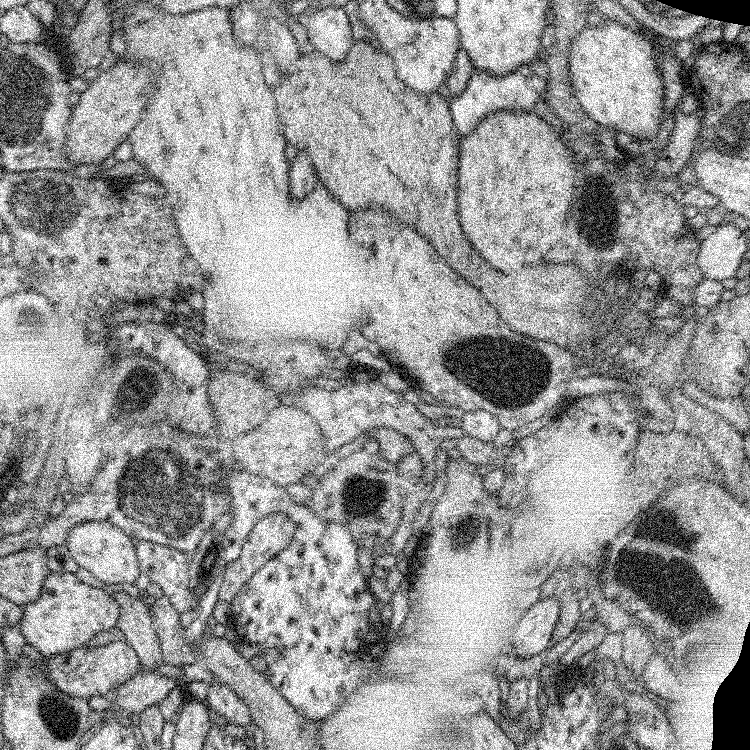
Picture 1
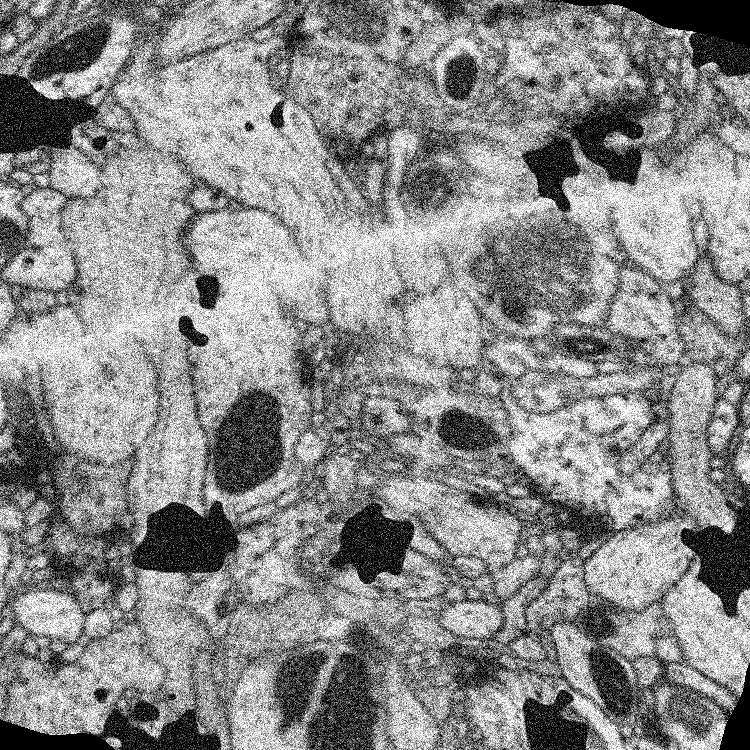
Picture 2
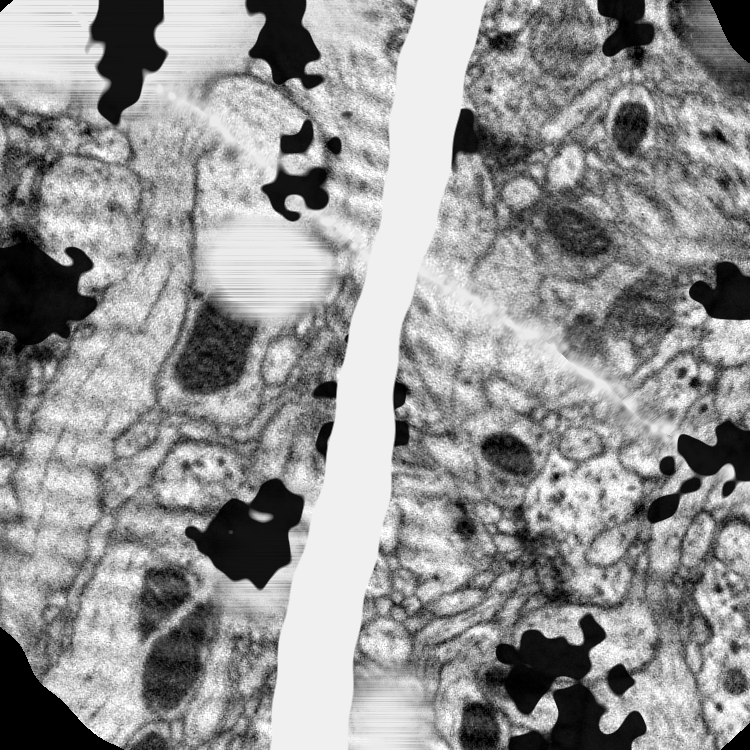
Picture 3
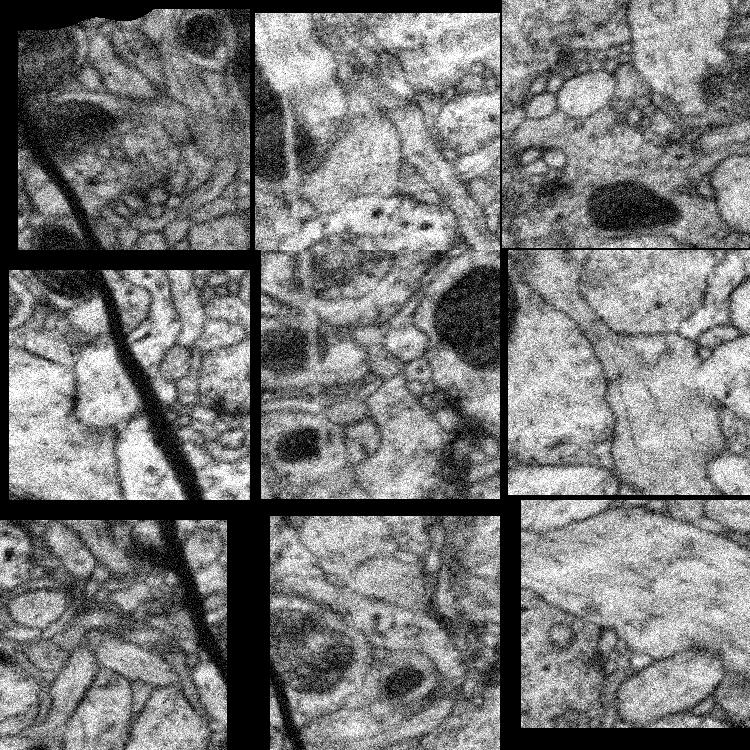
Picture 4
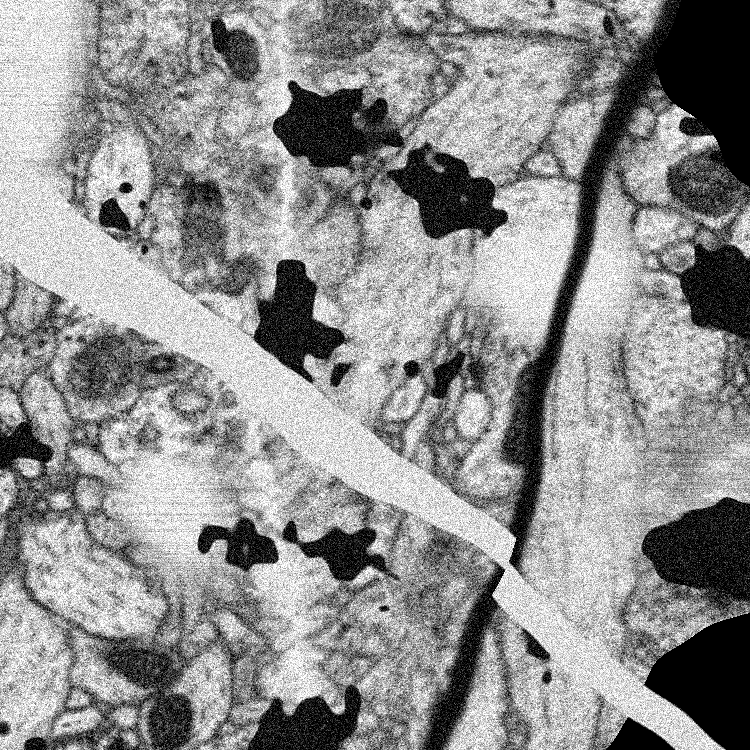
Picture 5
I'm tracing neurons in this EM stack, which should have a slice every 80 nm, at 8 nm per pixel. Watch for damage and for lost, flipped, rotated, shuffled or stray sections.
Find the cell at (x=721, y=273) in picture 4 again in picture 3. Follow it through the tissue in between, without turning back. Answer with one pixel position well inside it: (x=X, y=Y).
(x=64, y=133)

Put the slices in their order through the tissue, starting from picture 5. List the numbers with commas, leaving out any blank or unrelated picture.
5, 3, 2, 1, 4

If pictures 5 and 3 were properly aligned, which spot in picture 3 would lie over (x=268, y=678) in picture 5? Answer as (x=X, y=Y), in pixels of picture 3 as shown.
(x=417, y=658)

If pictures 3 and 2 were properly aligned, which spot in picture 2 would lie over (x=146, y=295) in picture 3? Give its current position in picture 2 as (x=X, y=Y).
(x=167, y=438)

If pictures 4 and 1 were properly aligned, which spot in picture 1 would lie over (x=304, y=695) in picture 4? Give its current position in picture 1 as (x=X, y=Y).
(x=116, y=498)

